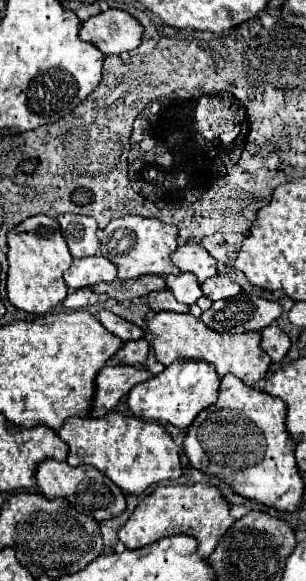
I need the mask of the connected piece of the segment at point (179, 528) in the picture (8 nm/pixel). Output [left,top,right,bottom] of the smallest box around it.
[119,483,235,559]

